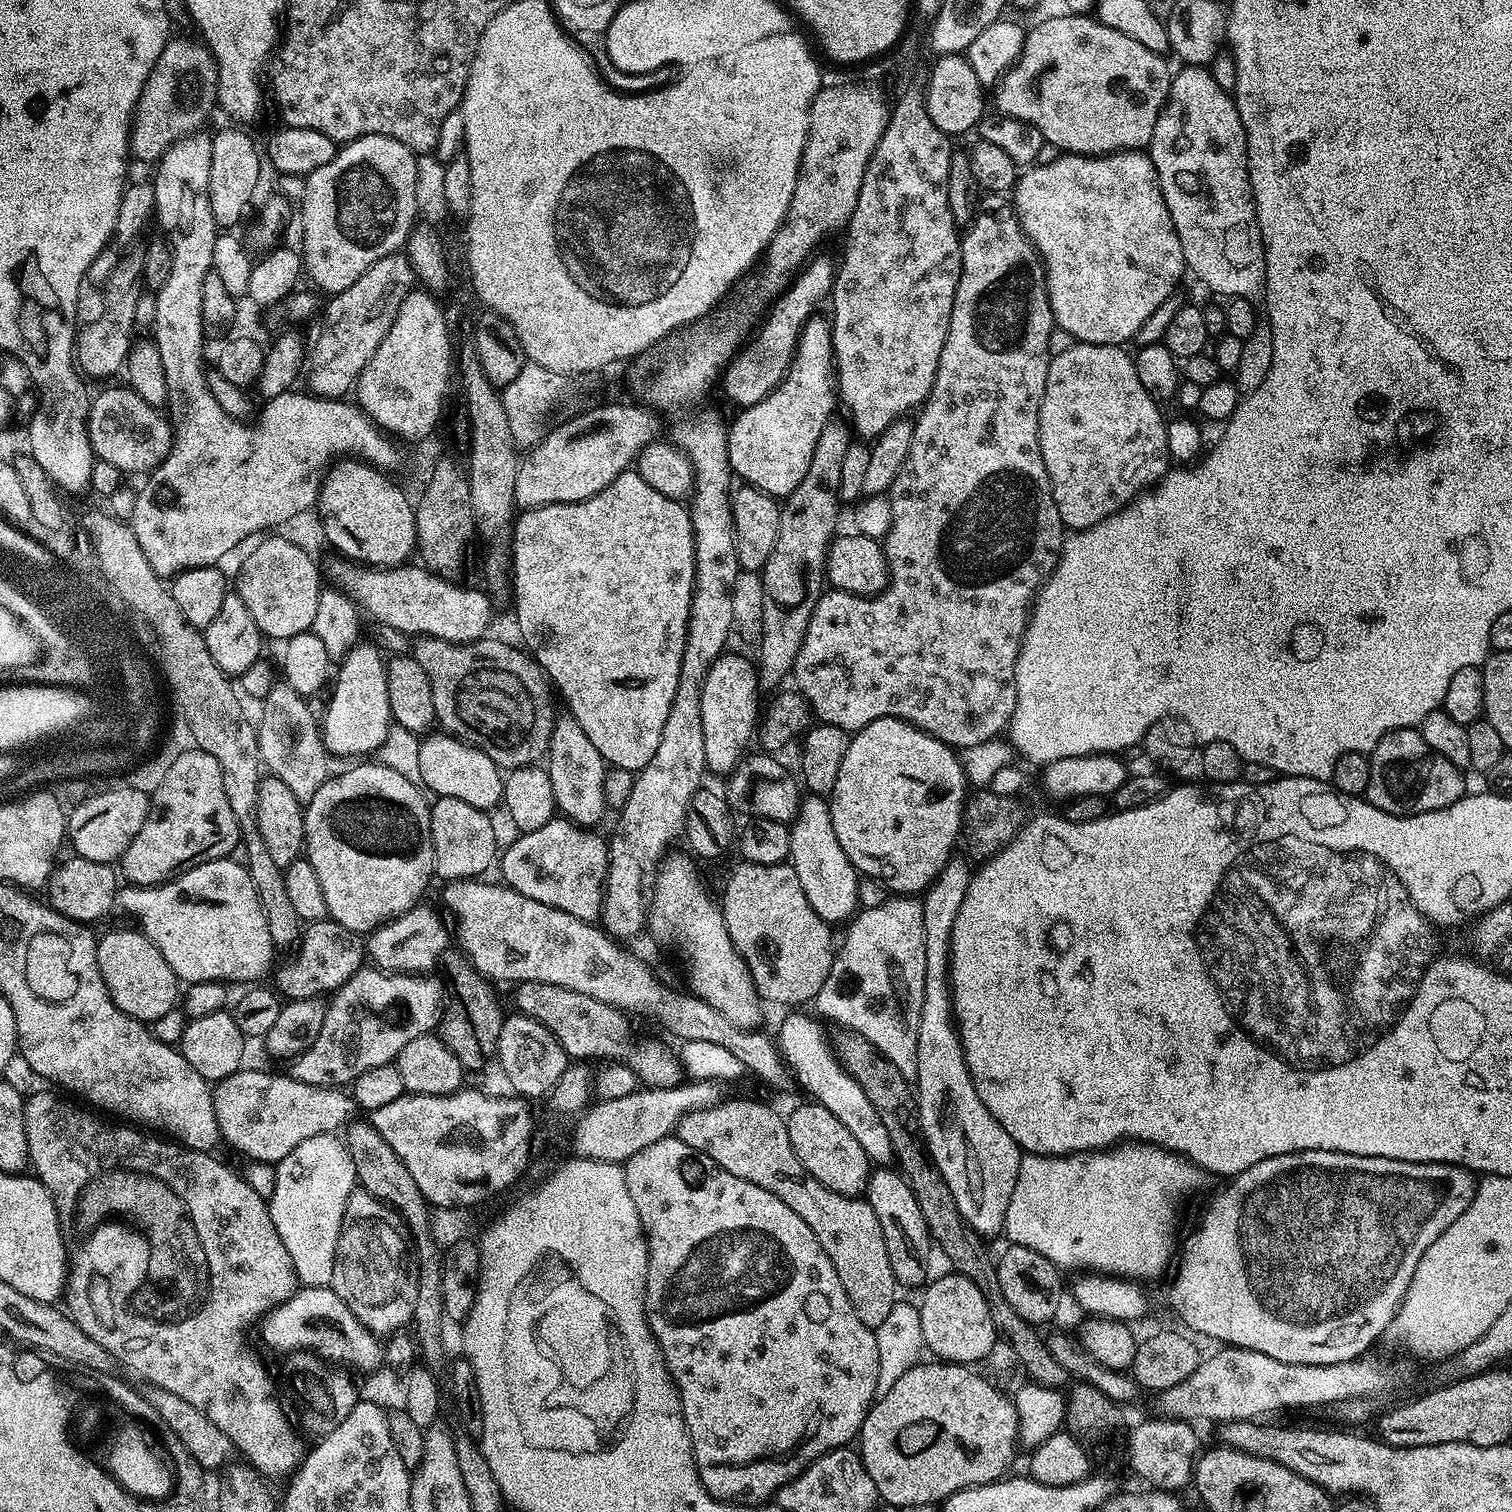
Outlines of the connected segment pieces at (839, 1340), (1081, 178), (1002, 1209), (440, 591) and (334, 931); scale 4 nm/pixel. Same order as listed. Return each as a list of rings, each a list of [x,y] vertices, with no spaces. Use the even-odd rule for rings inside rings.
[[[672,1134],[663,1136],[658,1142],[646,1146],[642,1150],[638,1150],[638,1154],[634,1154],[629,1160],[623,1161],[622,1167],[624,1177],[626,1178],[626,1190],[630,1190],[630,1198],[634,1202],[634,1210],[638,1210],[638,1218],[644,1231],[644,1238],[648,1242],[648,1273],[646,1274],[646,1290],[644,1291],[642,1312],[648,1318],[648,1328],[656,1335],[658,1346],[666,1358],[666,1366],[670,1370],[670,1374],[676,1383],[676,1388],[680,1392],[684,1421],[690,1434],[692,1453],[696,1459],[696,1469],[700,1475],[702,1486],[716,1500],[725,1504],[763,1505],[769,1498],[775,1497],[776,1491],[786,1482],[793,1480],[803,1468],[808,1467],[809,1464],[814,1463],[820,1456],[825,1456],[835,1448],[851,1445],[859,1437],[862,1422],[866,1418],[869,1408],[872,1407],[877,1399],[878,1342],[876,1341],[876,1333],[860,1321],[858,1314],[854,1314],[854,1306],[850,1306],[850,1298],[846,1298],[846,1290],[842,1290],[842,1282],[838,1278],[838,1270],[834,1270],[834,1262],[830,1262],[826,1250],[822,1250],[822,1242],[818,1242],[818,1238],[814,1238],[814,1230],[810,1230],[810,1226],[806,1226],[806,1222],[802,1222],[802,1218],[798,1218],[798,1214],[794,1214],[794,1210],[790,1210],[790,1206],[786,1206],[786,1202],[782,1202],[782,1198],[774,1198],[774,1194],[770,1194],[770,1190],[762,1190],[762,1186],[754,1186],[754,1182],[746,1182],[746,1178],[734,1178],[734,1174],[722,1170],[722,1166],[718,1166],[706,1154],[702,1154],[698,1150],[686,1146],[686,1142],[676,1139],[675,1135]]]
[[[1129,150],[1127,152],[1110,152],[1107,156],[1073,156],[1071,154],[1057,155],[1057,160],[1045,159],[1043,162],[1037,163],[1035,166],[1029,167],[1028,172],[1019,177],[1014,185],[1014,207],[1016,209],[1016,216],[1020,220],[1020,229],[1028,236],[1029,242],[1036,246],[1037,252],[1040,253],[1041,260],[1044,261],[1044,281],[1048,284],[1048,297],[1050,298],[1050,306],[1052,307],[1052,319],[1055,327],[1066,330],[1071,334],[1073,341],[1081,344],[1115,344],[1117,346],[1127,345],[1127,340],[1131,341],[1136,335],[1138,326],[1142,326],[1142,322],[1146,322],[1146,318],[1150,318],[1150,314],[1154,314],[1154,310],[1158,310],[1158,306],[1162,306],[1162,302],[1166,302],[1177,291],[1176,287],[1180,284],[1180,279],[1186,276],[1186,265],[1184,262],[1184,255],[1182,254],[1182,242],[1178,242],[1178,234],[1174,230],[1174,222],[1170,218],[1170,210],[1166,210],[1166,202],[1162,198],[1162,190],[1160,183],[1156,177],[1154,170],[1154,162],[1151,155],[1144,150]]]
[[[949,855],[944,867],[936,875],[936,879],[928,885],[922,896],[923,933],[926,946],[925,994],[922,997],[921,1021],[918,1022],[917,1038],[917,1078],[914,1083],[920,1130],[932,1161],[938,1166],[942,1178],[946,1178],[946,1186],[950,1186],[950,1194],[954,1194],[954,1202],[958,1202],[958,1210],[962,1218],[979,1236],[991,1238],[1000,1236],[1006,1222],[1006,1210],[1010,1206],[1010,1194],[1014,1194],[1014,1182],[1018,1178],[1018,1166],[1022,1149],[1006,1134],[1006,1130],[982,1106],[982,1098],[978,1098],[978,1090],[974,1090],[974,1082],[970,1078],[970,1070],[966,1066],[964,1051],[960,1045],[960,1033],[956,1031],[956,1021],[952,1015],[952,989],[950,987],[950,953],[952,950],[952,931],[954,918],[958,918],[958,909],[962,906],[962,898],[966,898],[966,889],[972,881],[973,865],[967,855]]]
[[[336,558],[328,564],[326,576],[333,585],[345,596],[349,596],[356,604],[357,609],[369,612],[369,617],[378,622],[386,622],[386,626],[394,626],[394,630],[407,632],[409,637],[419,638],[433,636],[442,638],[446,642],[455,644],[471,644],[473,640],[479,640],[485,635],[488,623],[492,620],[493,601],[487,591],[476,588],[459,588],[459,583],[446,580],[428,571],[423,566],[415,568],[412,562],[405,562],[395,568],[378,568],[369,566],[349,558]]]
[[[334,919],[313,920],[303,929],[298,949],[295,951],[296,958],[284,964],[280,968],[280,973],[276,976],[275,987],[281,997],[288,1000],[310,1000],[323,997],[323,992],[327,994],[335,993],[337,988],[343,986],[352,977],[366,960],[366,940],[361,933],[354,930],[346,930]]]

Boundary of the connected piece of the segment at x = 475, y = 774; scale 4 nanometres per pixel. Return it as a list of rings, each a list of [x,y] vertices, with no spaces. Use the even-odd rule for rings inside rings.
[[[425,735],[421,739],[418,750],[421,785],[429,793],[436,792],[432,794],[437,797],[459,798],[470,806],[485,810],[492,810],[495,804],[497,807],[504,795],[504,776],[498,765],[480,748],[476,748],[473,744],[465,744],[457,736],[432,735]]]

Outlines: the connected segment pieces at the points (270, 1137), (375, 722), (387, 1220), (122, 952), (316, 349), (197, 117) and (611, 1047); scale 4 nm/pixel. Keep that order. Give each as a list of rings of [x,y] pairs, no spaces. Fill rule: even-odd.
[[[235,1072],[212,1088],[212,1101],[223,1143],[237,1148],[252,1160],[261,1160],[264,1166],[279,1164],[290,1150],[294,1150],[294,1146],[306,1142],[306,1138],[339,1133],[354,1116],[354,1101],[347,1091],[336,1086],[323,1088],[307,1084],[291,1074],[275,1076],[272,1072]]]
[[[371,642],[357,643],[352,648],[348,656],[339,661],[340,673],[335,673],[336,690],[332,694],[332,702],[328,706],[328,713],[322,716],[322,733],[324,745],[327,751],[333,757],[336,756],[356,756],[352,758],[364,758],[367,752],[375,753],[380,749],[384,739],[394,721],[392,711],[390,710],[390,698],[386,694],[386,667],[385,657],[382,655],[381,649]]]
[[[354,1190],[346,1202],[330,1287],[377,1338],[388,1338],[412,1324],[414,1302],[418,1302],[414,1241],[403,1217],[374,1194]]]
[[[116,928],[105,936],[101,935],[96,942],[96,957],[102,982],[106,982],[110,998],[116,1003],[118,1010],[132,1019],[153,1022],[177,1007],[182,992],[178,977],[174,970],[170,970],[170,962],[162,958],[162,950],[158,950],[158,946],[154,946],[154,942],[150,942],[143,931]]]
[[[393,254],[374,262],[374,266],[370,266],[354,286],[346,286],[346,290],[329,299],[332,301],[325,308],[323,305],[324,325],[320,328],[316,345],[313,348],[311,345],[310,363],[306,368],[307,387],[315,395],[326,400],[339,400],[353,391],[366,362],[370,362],[370,358],[374,358],[374,350],[382,346],[386,330],[390,330],[406,294],[413,291],[416,283],[407,255]]]
[[[169,39],[158,54],[154,70],[142,86],[132,123],[130,125],[130,152],[140,160],[159,161],[164,151],[183,136],[191,135],[208,120],[212,107],[217,107],[218,70],[216,59],[203,43],[191,44],[188,40]]]
[[[526,980],[517,988],[520,988],[516,992],[516,1004],[520,1007],[517,1009],[542,1022],[573,1061],[600,1060],[624,1064],[634,1070],[641,1085],[650,1088],[673,1088],[685,1079],[686,1068],[681,1057],[677,1053],[676,1057],[662,1041],[652,1036],[636,1036],[633,1021],[619,1008],[598,1002],[598,998],[590,998],[590,994],[578,994],[578,990],[566,990],[546,982]]]

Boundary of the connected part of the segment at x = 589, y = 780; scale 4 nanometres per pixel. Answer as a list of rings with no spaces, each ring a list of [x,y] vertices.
[[[571,714],[557,715],[556,725],[550,734],[550,742],[546,753],[546,767],[550,774],[550,786],[554,786],[556,807],[573,824],[596,826],[606,815],[603,800],[603,778],[606,765],[602,754],[586,738],[586,730],[578,726]]]

